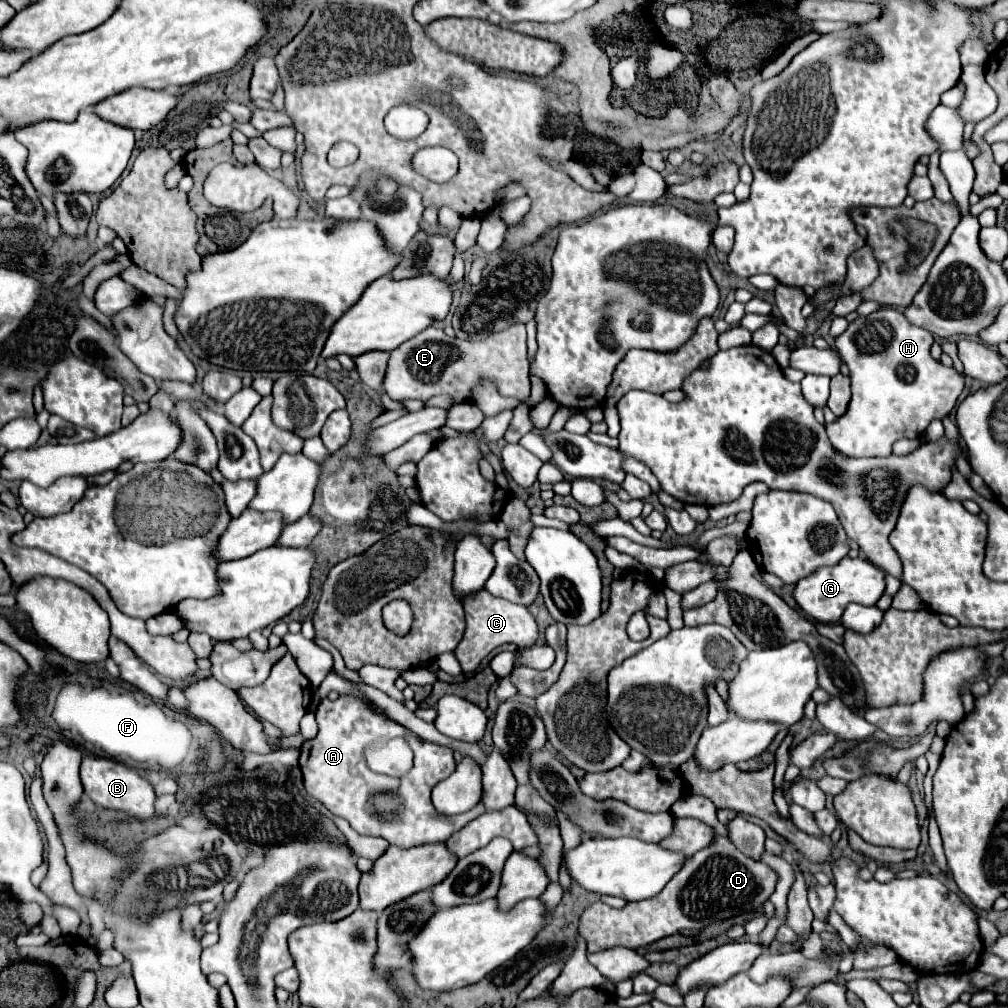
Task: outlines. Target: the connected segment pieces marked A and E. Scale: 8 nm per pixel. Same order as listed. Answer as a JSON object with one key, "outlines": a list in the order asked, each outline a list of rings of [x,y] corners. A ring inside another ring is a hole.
{"outlines":[[[[339,696],[337,700],[325,698],[317,708],[315,718],[319,724],[319,734],[301,746],[299,768],[303,772],[303,786],[307,794],[317,798],[331,814],[345,818],[355,832],[365,836],[381,836],[389,844],[411,848],[417,844],[441,842],[457,832],[465,822],[485,812],[479,802],[464,816],[439,816],[431,804],[431,790],[435,784],[453,774],[453,750],[421,740],[409,728],[387,716],[377,716],[367,700],[355,696]],[[383,736],[403,736],[415,752],[411,770],[401,778],[377,774],[365,764],[363,748]]],[[[515,324],[507,330],[495,332],[481,342],[447,336],[443,328],[429,326],[391,352],[383,390],[397,402],[415,398],[429,400],[433,396],[447,394],[453,400],[453,406],[457,406],[463,402],[471,402],[473,388],[481,386],[485,380],[493,382],[501,396],[513,396],[521,402],[529,400],[531,384],[525,324]]]]}

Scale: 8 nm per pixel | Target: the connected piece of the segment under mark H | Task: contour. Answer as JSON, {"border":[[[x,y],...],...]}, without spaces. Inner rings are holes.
{"border":[[[879,308],[869,316],[859,316],[847,332],[835,338],[835,348],[849,368],[851,402],[847,412],[825,428],[841,454],[889,456],[897,440],[923,436],[933,418],[945,418],[951,412],[965,380],[955,368],[945,368],[929,354],[931,344],[933,336],[911,326],[895,308]]]}

